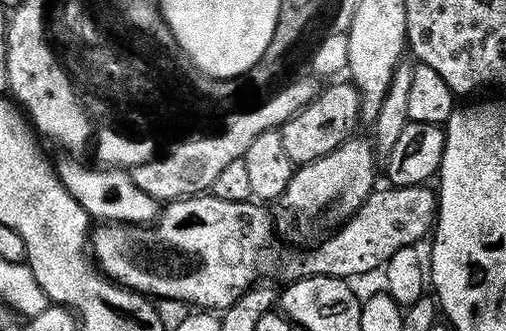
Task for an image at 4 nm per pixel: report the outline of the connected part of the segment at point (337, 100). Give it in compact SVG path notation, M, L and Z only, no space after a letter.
M351 82L332 83L328 88L317 90L313 99L308 102L290 121L278 128L282 137L282 146L286 157L294 165L318 161L318 157L326 157L326 153L334 153L353 134L356 122L361 122L360 92Z

